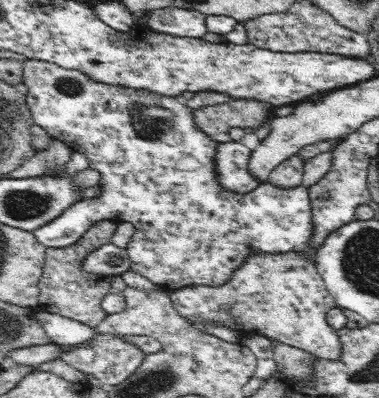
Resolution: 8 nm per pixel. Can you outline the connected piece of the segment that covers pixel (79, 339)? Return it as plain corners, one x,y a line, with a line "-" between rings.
41,311
35,314
45,334
55,344
82,345
97,333
94,327
55,313

